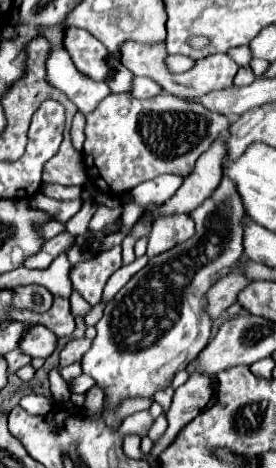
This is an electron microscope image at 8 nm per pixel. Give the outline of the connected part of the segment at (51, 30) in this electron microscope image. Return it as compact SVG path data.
M46 26L42 28L42 36L50 42L50 54L46 60L46 82L62 90L76 108L86 116L102 98L110 96L110 88L106 82L92 82L84 74L80 76L76 66L70 62L70 54L62 46L62 28L60 26Z

